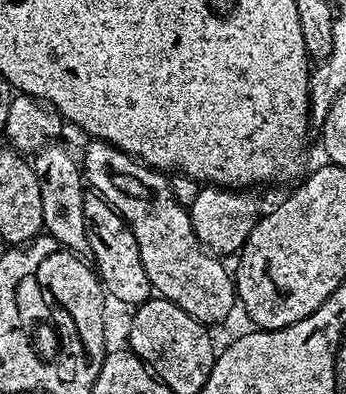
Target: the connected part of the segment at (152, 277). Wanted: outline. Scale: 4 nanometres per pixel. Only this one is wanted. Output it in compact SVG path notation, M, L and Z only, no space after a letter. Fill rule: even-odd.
M97 140L87 141L86 151L80 154L80 166L84 171L84 182L93 193L100 197L132 228L132 236L136 236L136 244L140 248L140 260L144 260L144 272L148 272L151 287L161 297L167 298L172 304L184 308L188 316L201 322L207 328L214 328L217 322L222 322L233 310L236 310L236 291L231 271L221 257L208 253L196 240L196 232L192 232L192 220L189 209L181 206L172 196L170 178L161 170L153 170L143 162L117 150L112 144Z

